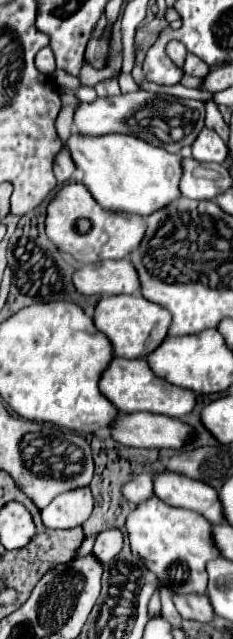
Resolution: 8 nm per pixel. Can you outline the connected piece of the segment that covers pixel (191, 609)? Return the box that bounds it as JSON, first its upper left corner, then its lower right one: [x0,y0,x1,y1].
[173,595,215,623]

